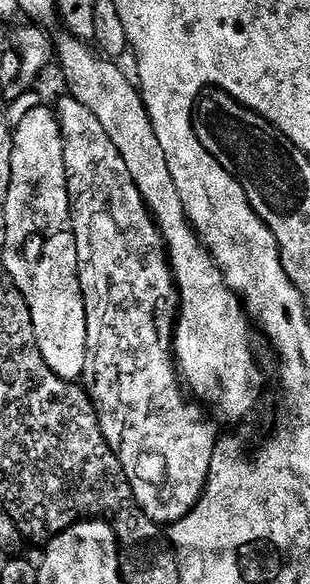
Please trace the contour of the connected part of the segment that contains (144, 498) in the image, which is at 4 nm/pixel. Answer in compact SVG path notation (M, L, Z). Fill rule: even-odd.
M103 229L103 237L76 237L76 239L79 240L79 247L77 248L79 289L87 289L85 313L91 313L91 369L85 369L82 375L85 390L95 406L101 431L109 447L115 453L117 459L120 460L125 475L128 476L137 503L149 519L162 527L170 527L185 515L189 515L191 508L199 502L199 496L203 493L203 488L207 485L207 477L211 473L211 460L215 454L217 434L215 434L216 422L214 420L211 420L212 422L207 421L206 415L203 414L204 406L202 404L196 403L194 400L191 400L192 402L182 401L179 398L181 378L174 360L168 356L173 345L179 291L175 288L175 276L171 274L171 262L167 259L163 237L160 233L156 237L151 237L151 233L139 233L139 229L135 229L135 233L127 233L127 229L123 229L123 233L107 233L107 229Z

